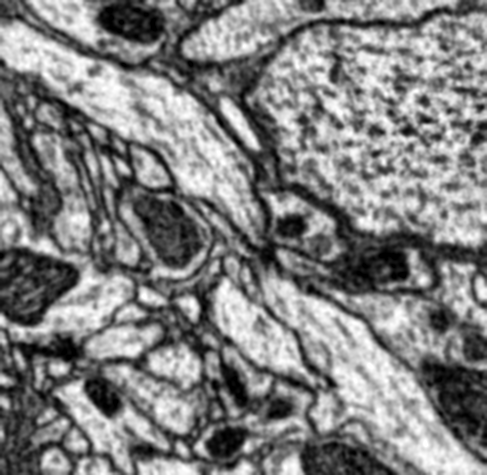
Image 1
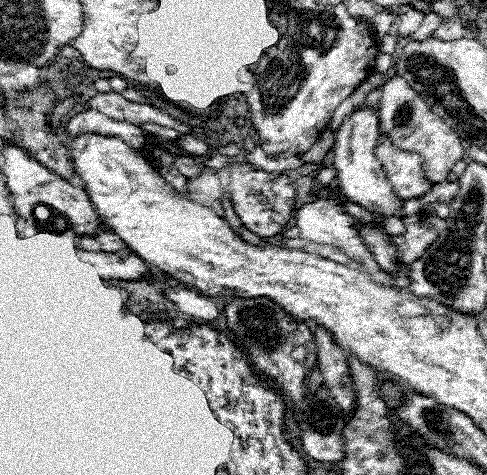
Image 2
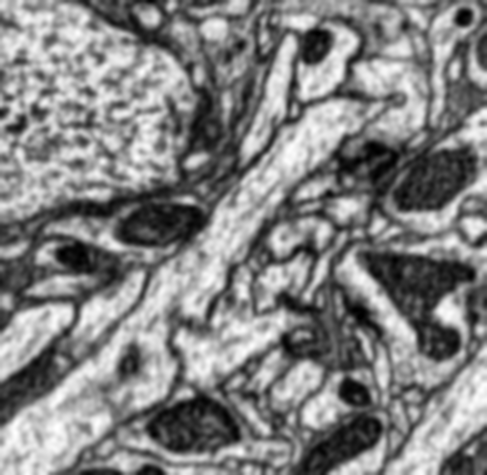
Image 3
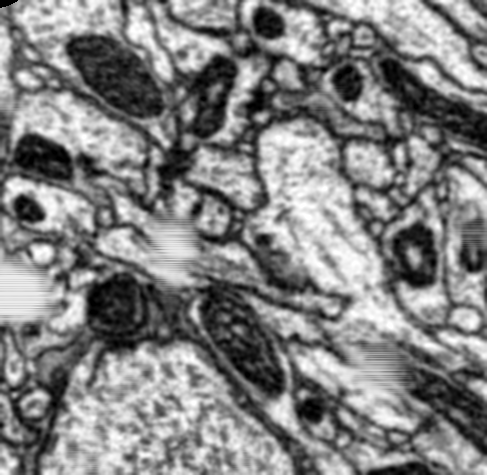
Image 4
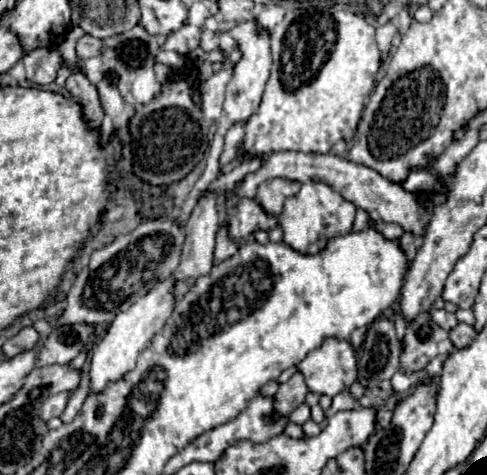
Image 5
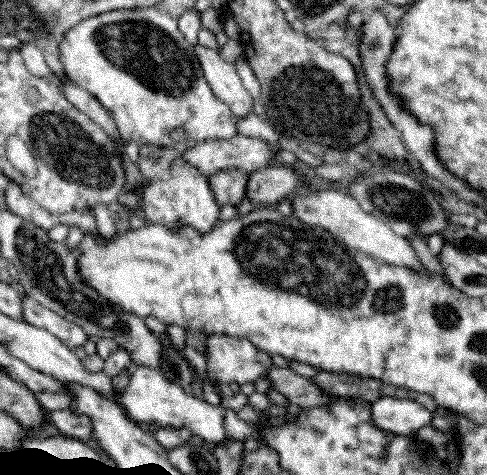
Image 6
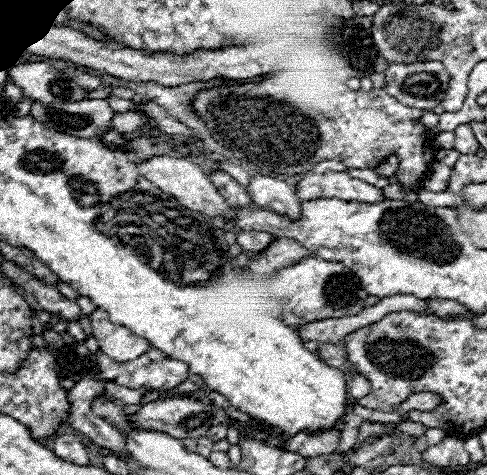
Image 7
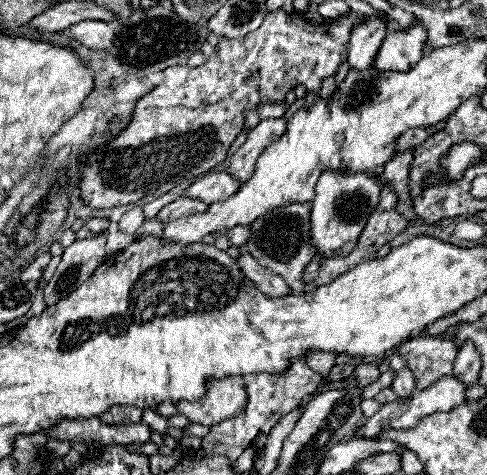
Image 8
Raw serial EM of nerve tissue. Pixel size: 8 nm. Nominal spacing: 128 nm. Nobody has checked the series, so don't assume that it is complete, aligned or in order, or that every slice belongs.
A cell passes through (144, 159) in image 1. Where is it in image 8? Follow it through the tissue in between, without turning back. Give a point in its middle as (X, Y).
(236, 237)

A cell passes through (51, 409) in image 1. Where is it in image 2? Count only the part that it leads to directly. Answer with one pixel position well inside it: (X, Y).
(411, 22)

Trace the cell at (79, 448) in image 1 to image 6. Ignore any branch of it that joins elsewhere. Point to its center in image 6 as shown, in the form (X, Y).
(93, 363)

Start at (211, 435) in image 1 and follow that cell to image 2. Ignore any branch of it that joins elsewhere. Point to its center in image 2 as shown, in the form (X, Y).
(453, 270)

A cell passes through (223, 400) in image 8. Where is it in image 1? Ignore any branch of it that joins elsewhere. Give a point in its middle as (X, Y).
(175, 362)

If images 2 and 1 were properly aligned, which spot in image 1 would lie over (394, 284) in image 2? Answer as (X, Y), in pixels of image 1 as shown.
(287, 349)

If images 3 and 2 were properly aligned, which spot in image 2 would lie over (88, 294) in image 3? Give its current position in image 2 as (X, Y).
(367, 405)

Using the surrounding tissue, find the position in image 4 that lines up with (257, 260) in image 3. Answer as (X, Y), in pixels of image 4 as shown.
(241, 218)

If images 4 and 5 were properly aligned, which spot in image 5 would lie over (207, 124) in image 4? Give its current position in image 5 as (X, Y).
(369, 198)

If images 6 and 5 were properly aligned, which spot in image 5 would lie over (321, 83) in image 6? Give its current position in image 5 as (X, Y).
(145, 140)

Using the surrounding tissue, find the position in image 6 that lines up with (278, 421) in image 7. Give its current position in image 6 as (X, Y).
(82, 292)

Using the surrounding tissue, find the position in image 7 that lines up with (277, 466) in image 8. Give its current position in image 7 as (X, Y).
(97, 416)

